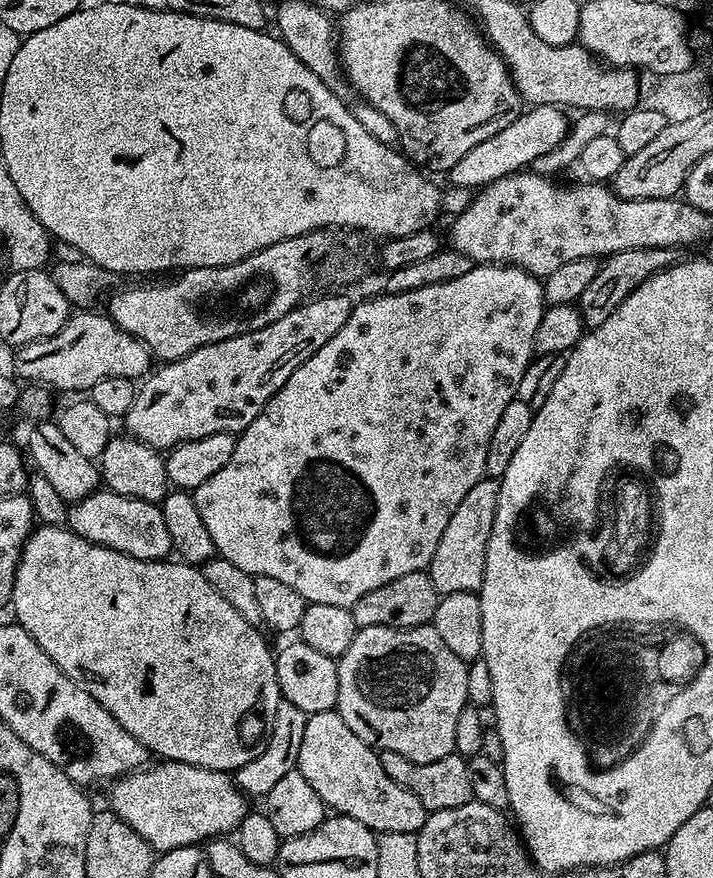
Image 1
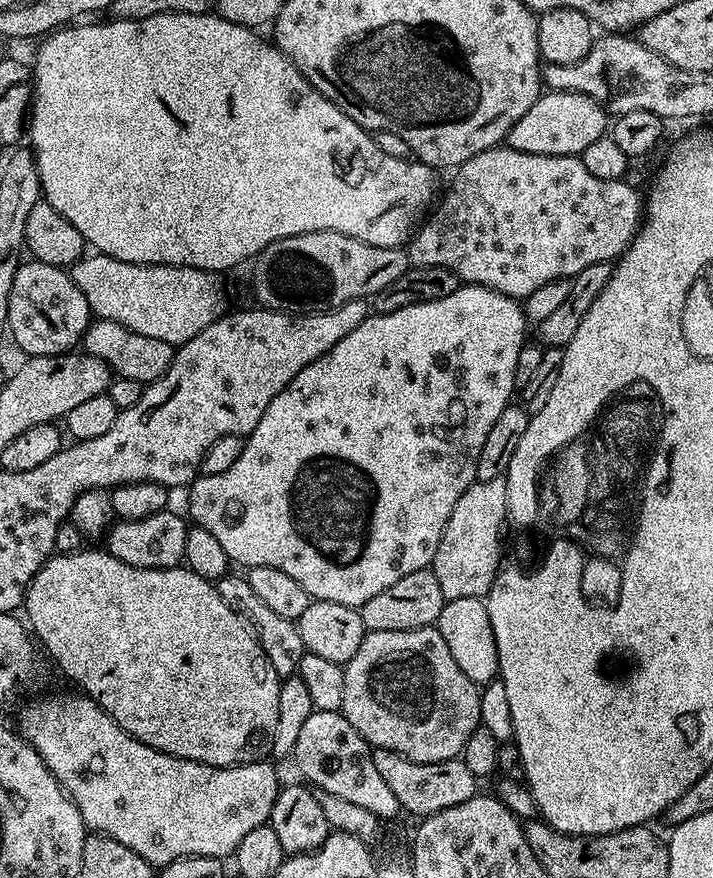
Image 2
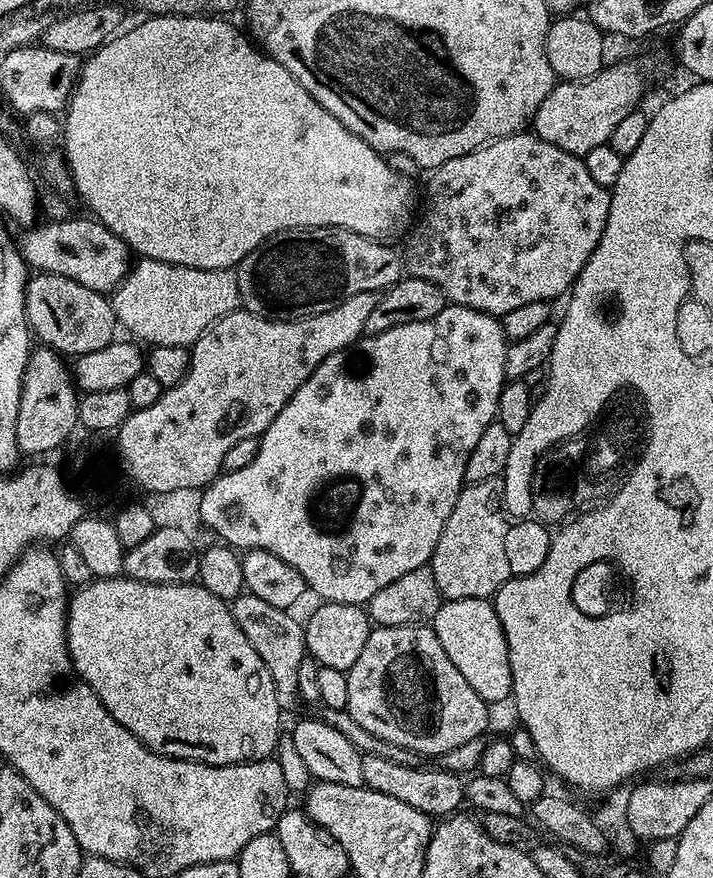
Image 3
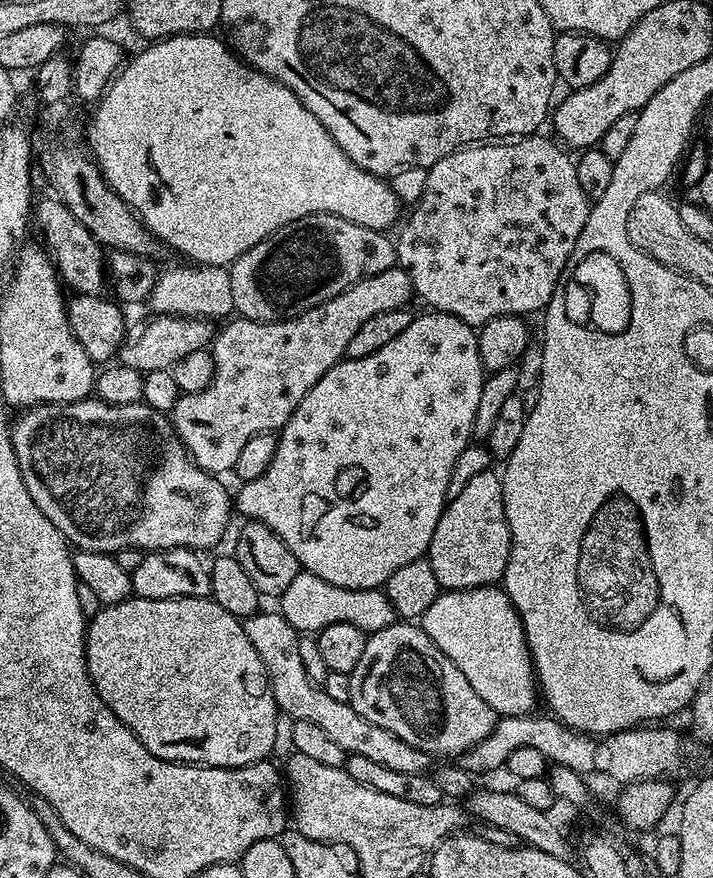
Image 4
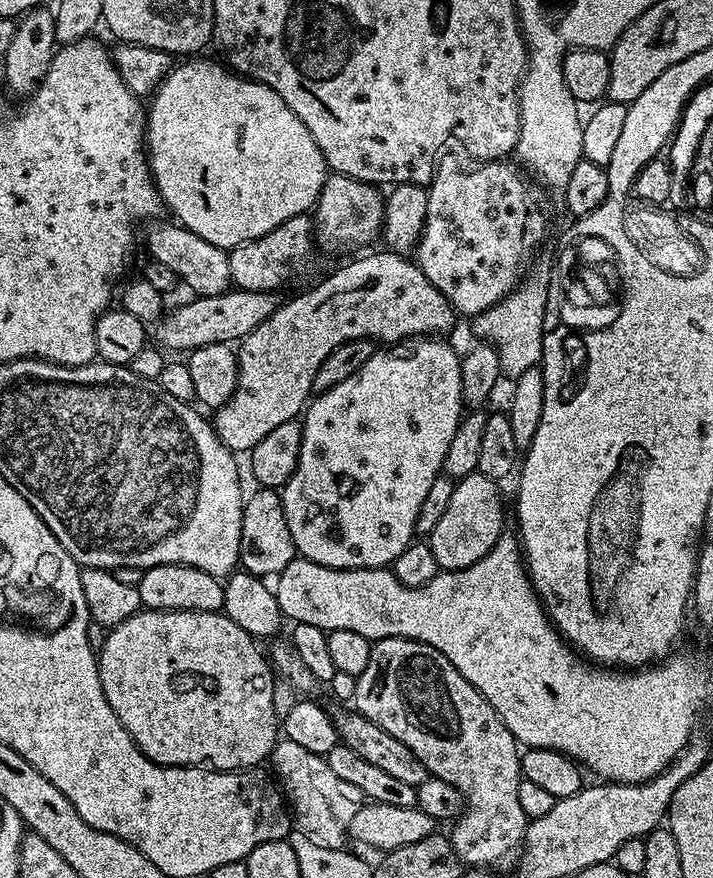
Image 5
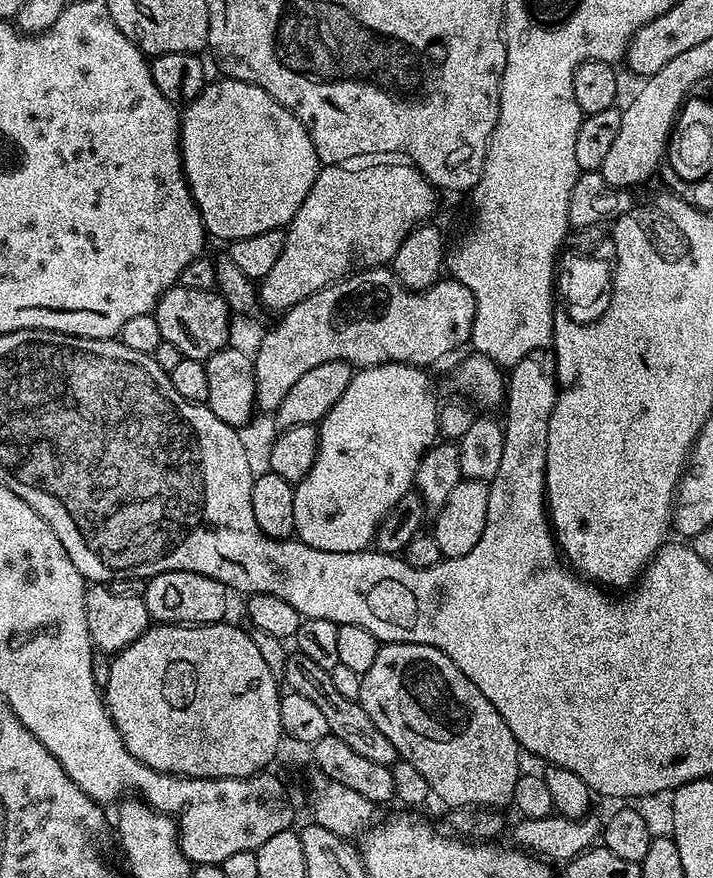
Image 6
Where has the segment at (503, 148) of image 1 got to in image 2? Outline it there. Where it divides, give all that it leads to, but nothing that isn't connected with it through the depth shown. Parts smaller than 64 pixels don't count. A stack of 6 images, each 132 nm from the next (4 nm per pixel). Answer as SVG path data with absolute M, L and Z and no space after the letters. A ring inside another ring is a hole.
M545 91L534 102L534 106L530 106L530 110L526 110L526 114L522 114L522 118L518 118L518 122L514 122L514 126L508 131L506 140L514 150L522 150L530 154L546 154L547 156L579 156L581 152L586 150L586 146L591 146L593 142L598 142L598 138L602 138L610 128L610 116L606 111L605 105L599 104L594 98L583 96L577 92L554 92Z

